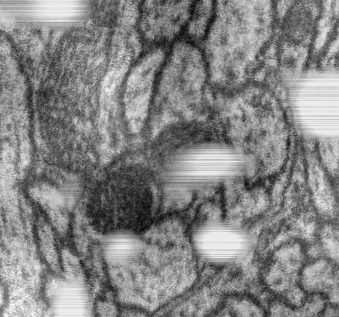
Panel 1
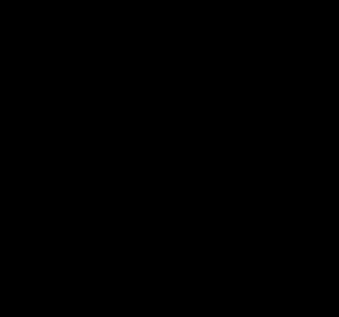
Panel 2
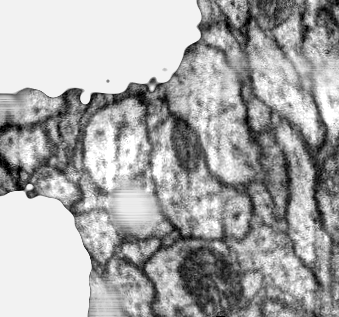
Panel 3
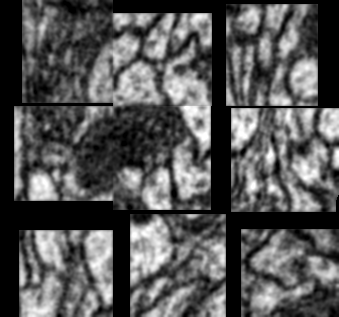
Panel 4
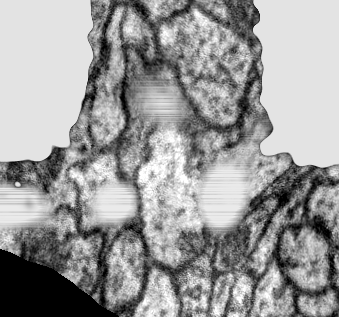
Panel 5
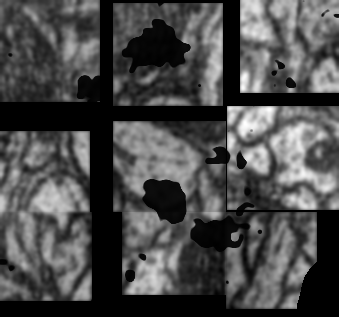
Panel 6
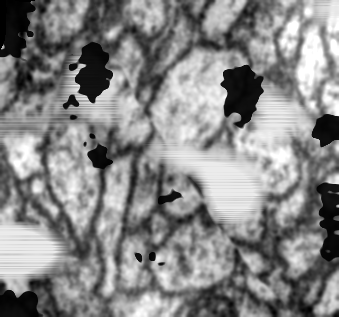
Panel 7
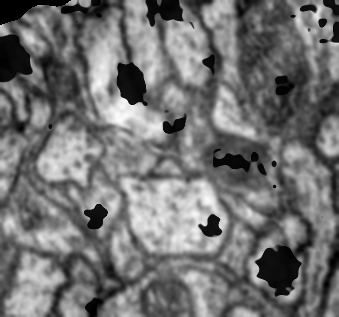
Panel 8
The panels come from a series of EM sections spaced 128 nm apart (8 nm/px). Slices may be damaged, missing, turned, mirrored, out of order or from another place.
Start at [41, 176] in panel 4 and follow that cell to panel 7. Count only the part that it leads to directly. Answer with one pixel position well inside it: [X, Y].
[24, 148]

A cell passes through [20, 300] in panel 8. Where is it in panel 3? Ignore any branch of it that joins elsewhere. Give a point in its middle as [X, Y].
[97, 233]

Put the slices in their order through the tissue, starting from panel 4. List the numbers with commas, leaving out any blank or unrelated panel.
4, 1, 6, 8, 5, 7, 3

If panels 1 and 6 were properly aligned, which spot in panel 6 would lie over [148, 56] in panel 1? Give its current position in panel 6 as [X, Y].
[319, 38]

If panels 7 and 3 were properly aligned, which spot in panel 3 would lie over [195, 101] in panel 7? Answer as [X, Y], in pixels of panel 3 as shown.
[183, 73]

